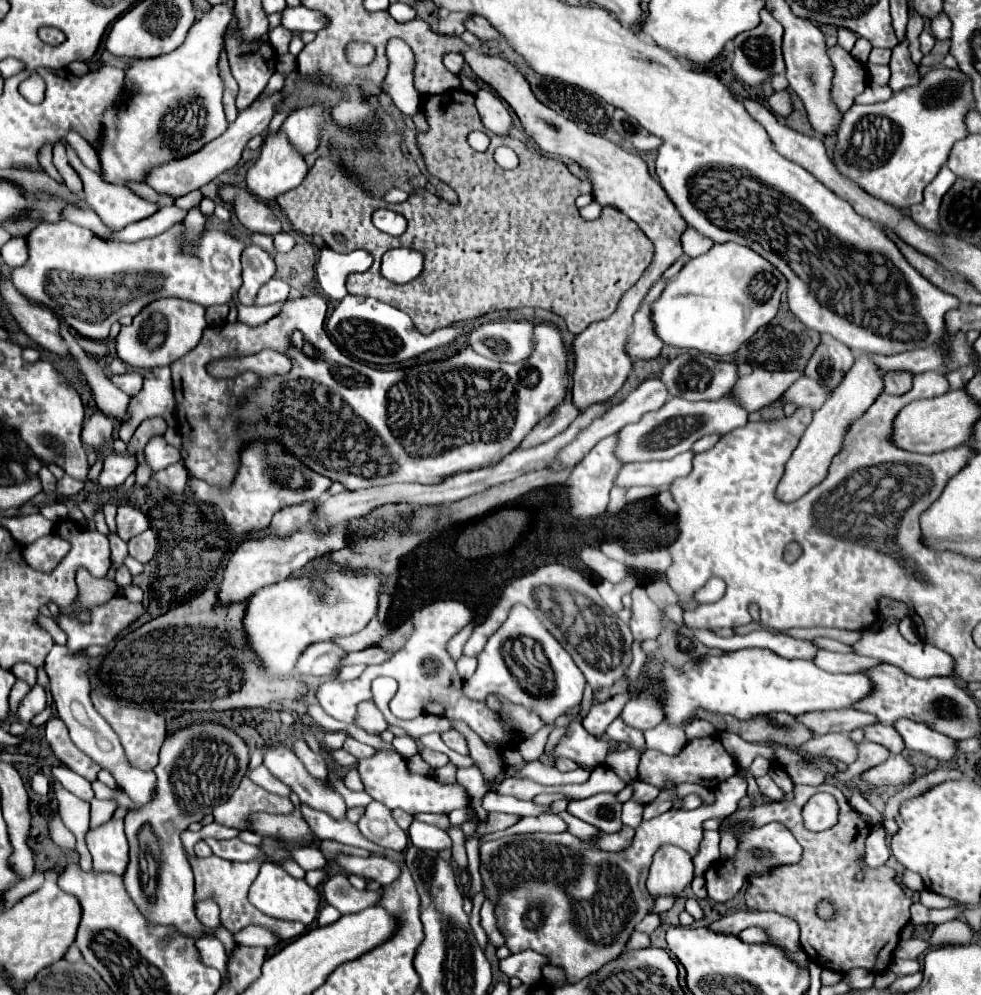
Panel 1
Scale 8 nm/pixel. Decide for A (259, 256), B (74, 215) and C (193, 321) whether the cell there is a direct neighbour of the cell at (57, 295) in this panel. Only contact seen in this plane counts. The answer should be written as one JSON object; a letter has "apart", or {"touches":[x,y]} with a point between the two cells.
{"A":{"touches":[241,267]},"B":{"touches":[87,228]},"C":{"touches":[172,297]}}

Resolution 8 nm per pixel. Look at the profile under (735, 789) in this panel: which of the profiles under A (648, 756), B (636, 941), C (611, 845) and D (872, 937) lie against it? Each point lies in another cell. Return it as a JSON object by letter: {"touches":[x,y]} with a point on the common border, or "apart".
{"A":{"touches":[726,779]},"B":{"touches":[627,939]},"C":{"touches":[615,851]},"D":{"touches":[729,815]}}

